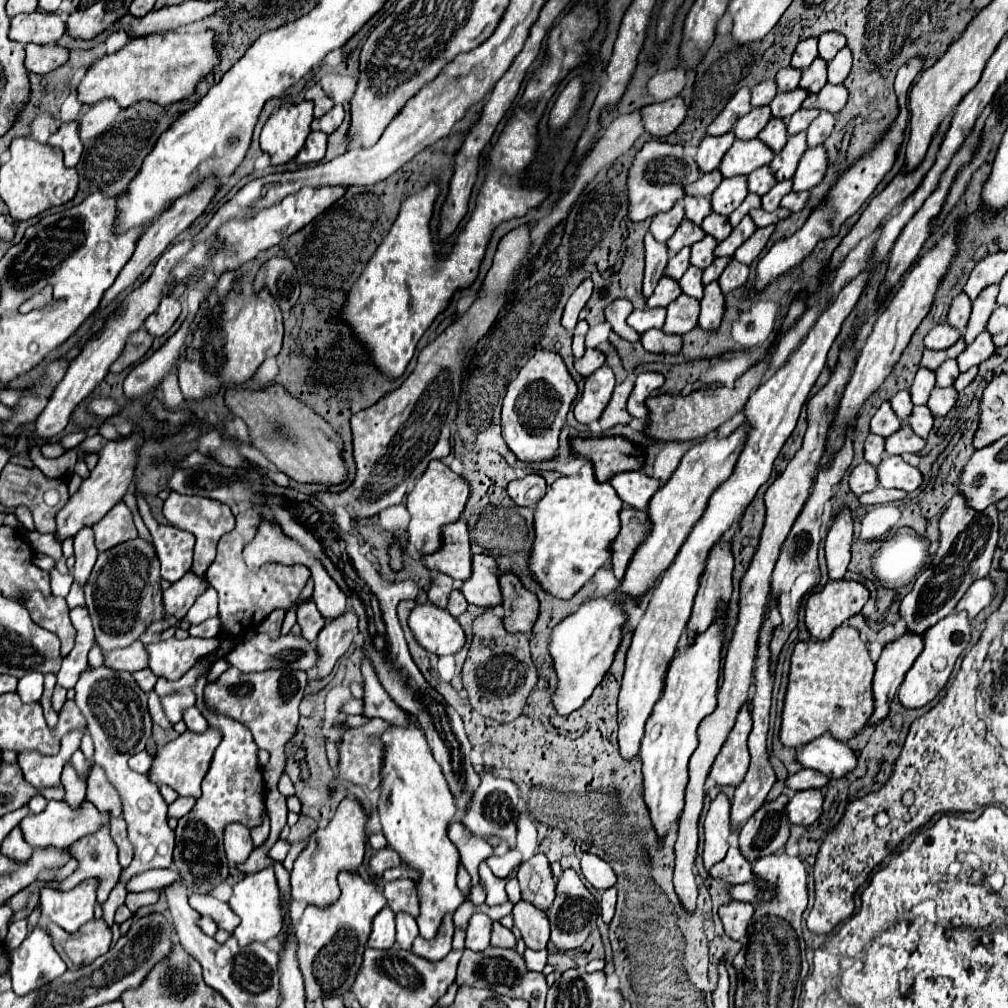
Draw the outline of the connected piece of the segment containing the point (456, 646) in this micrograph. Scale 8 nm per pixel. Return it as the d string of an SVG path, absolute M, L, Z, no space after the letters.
M433 603L415 607L409 615L409 627L419 645L435 655L453 655L465 645L465 631L459 621Z

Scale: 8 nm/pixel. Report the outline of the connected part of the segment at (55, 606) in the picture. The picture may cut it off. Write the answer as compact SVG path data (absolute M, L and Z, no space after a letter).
M31 593L23 603L31 619L39 623L41 627L53 631L61 639L61 655L67 655L69 649L73 649L75 641L75 627L69 619L69 607L63 597L43 597L41 593Z

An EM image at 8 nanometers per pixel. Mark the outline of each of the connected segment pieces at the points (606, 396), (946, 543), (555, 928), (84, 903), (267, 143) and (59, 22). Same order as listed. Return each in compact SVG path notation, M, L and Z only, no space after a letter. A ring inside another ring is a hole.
M603 365L593 375L589 375L585 381L583 395L581 395L579 403L575 405L577 421L579 423L597 421L611 399L613 387L615 387L615 375L607 365Z
M961 493L953 495L947 511L939 521L941 545L931 561L931 567L917 577L913 589L901 601L901 617L907 621L909 631L925 633L933 623L947 617L955 609L955 605L975 579L989 573L999 539L997 515L997 505L989 505L985 511L975 511L973 507L969 507L967 497L961 497Z
M565 869L563 875L559 877L559 881L557 881L557 897L555 897L555 901L551 903L551 907L547 911L549 923L551 923L551 941L553 941L553 945L559 951L581 947L585 943L585 939L589 937L589 933L593 931L599 913L601 913L599 903L595 901L591 891L585 887L585 883L579 879L579 875L573 869Z
M85 879L71 891L57 891L51 887L41 889L41 913L67 933L79 931L81 925L93 919L97 905L97 879Z
M299 101L279 107L267 119L261 131L261 149L271 155L273 165L287 163L305 145L311 133L313 101Z
M21 13L11 19L9 37L19 43L57 43L67 31L67 21L59 13Z

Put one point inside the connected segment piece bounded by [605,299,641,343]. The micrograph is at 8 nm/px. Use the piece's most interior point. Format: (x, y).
(617, 313)

